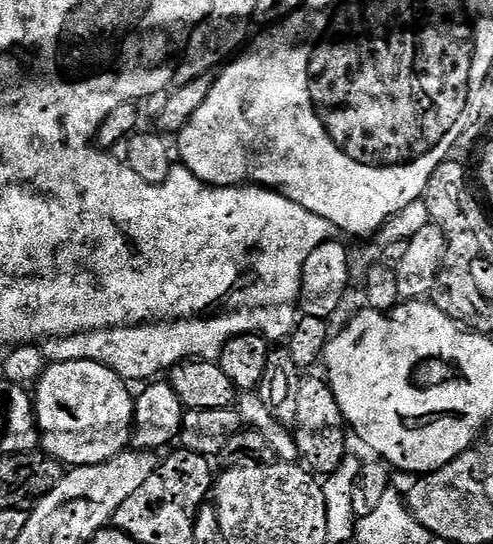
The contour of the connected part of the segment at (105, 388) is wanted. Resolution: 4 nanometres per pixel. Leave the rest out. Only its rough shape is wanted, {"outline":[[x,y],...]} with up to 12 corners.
{"outline":[[51,362],[33,390],[42,449],[67,468],[132,445],[120,374]]}

